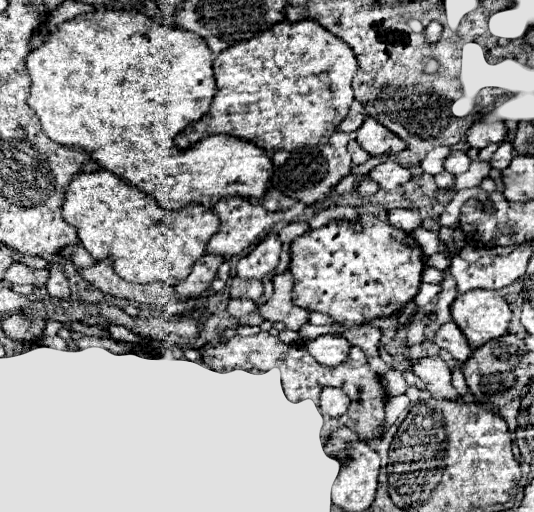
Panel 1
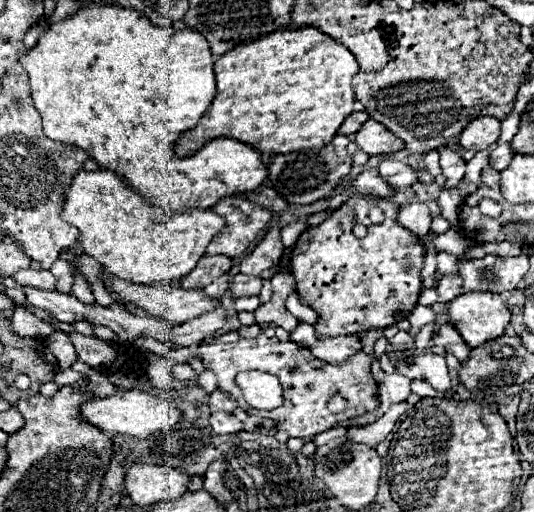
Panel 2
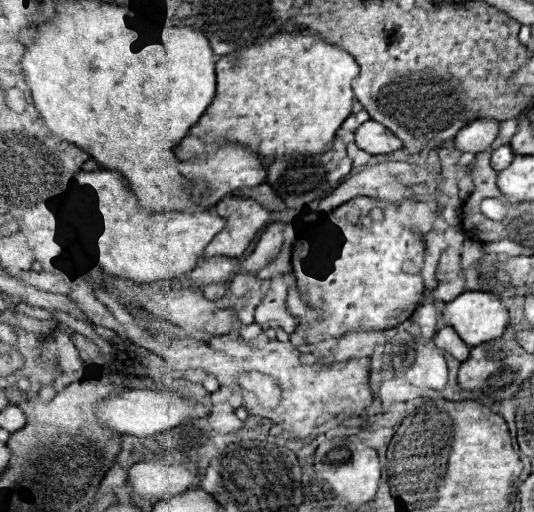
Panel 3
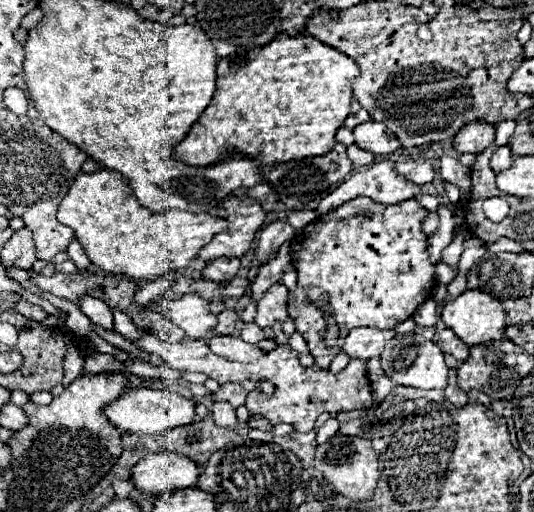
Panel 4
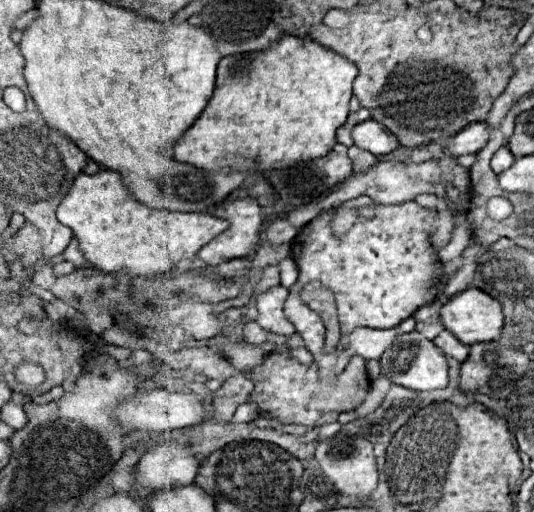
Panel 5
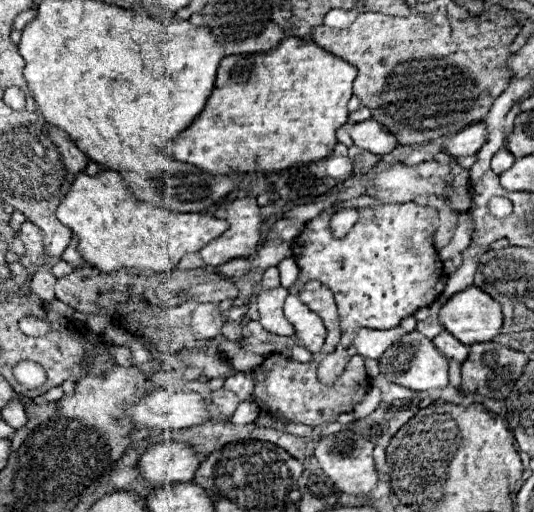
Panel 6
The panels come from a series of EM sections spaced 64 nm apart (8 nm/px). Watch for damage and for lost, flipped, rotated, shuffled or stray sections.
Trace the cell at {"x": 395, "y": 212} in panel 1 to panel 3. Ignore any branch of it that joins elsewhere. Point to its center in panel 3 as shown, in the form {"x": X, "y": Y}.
{"x": 426, "y": 217}

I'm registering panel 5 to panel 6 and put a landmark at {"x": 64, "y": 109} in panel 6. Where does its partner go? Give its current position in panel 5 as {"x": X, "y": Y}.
{"x": 64, "y": 109}

